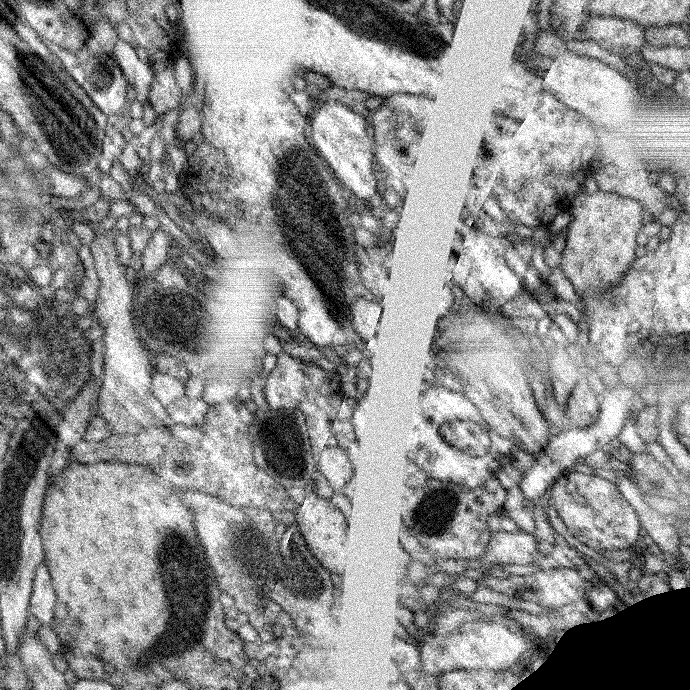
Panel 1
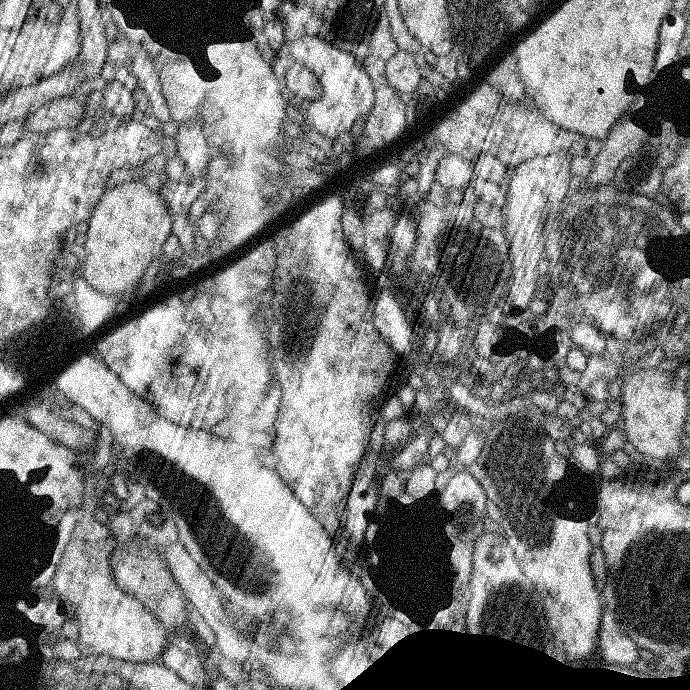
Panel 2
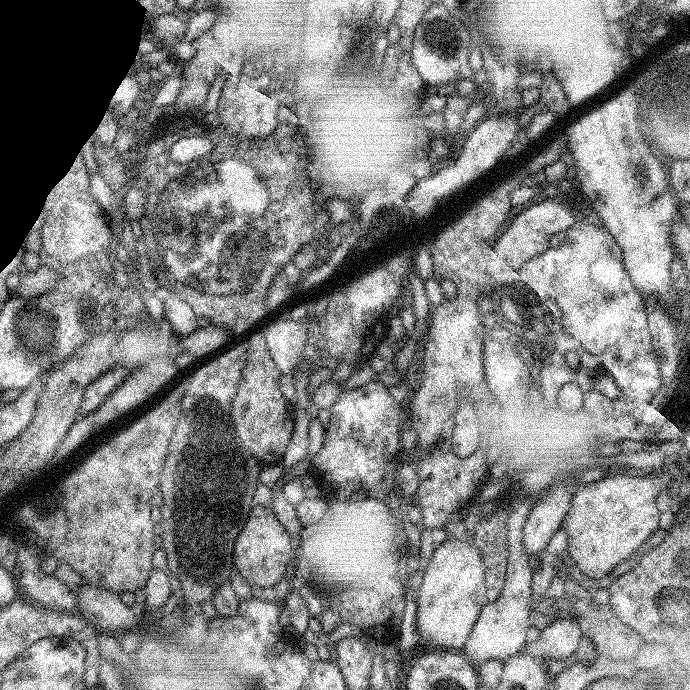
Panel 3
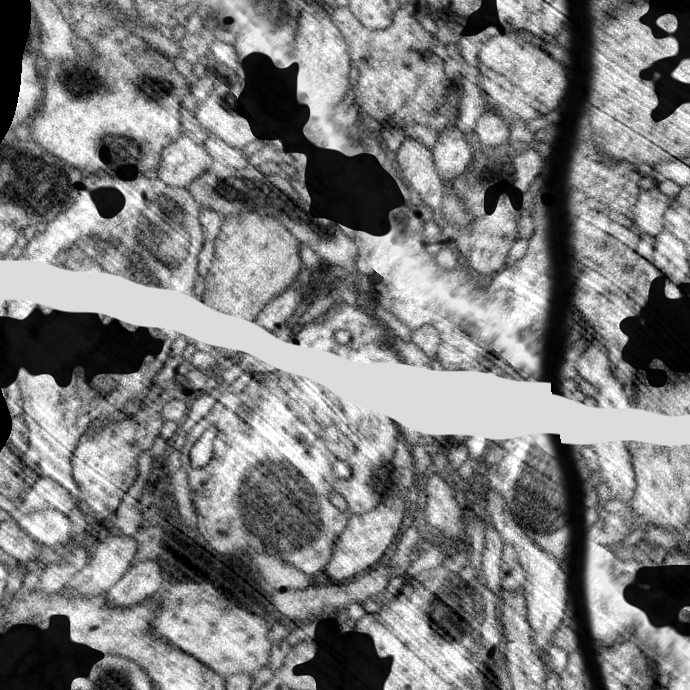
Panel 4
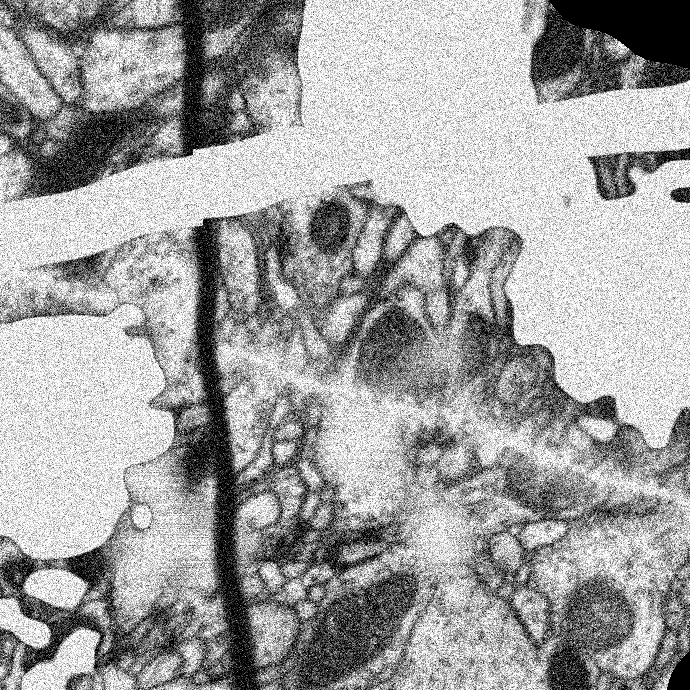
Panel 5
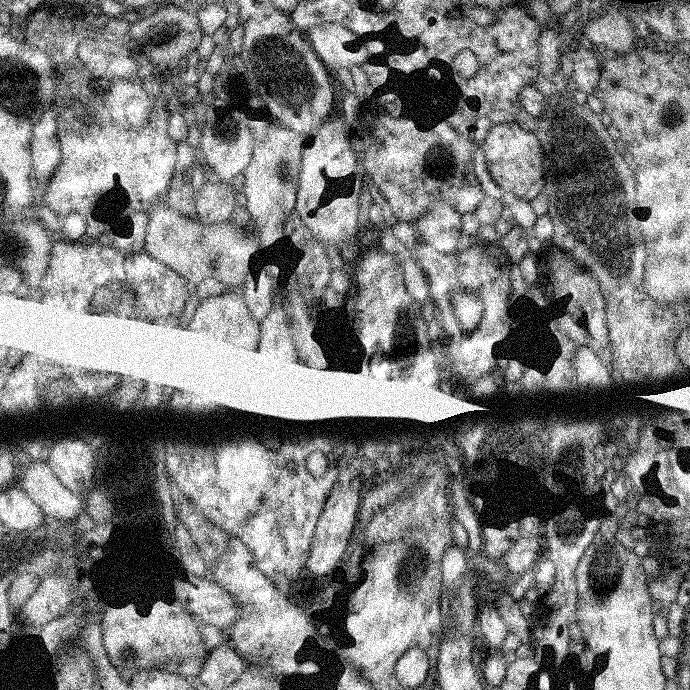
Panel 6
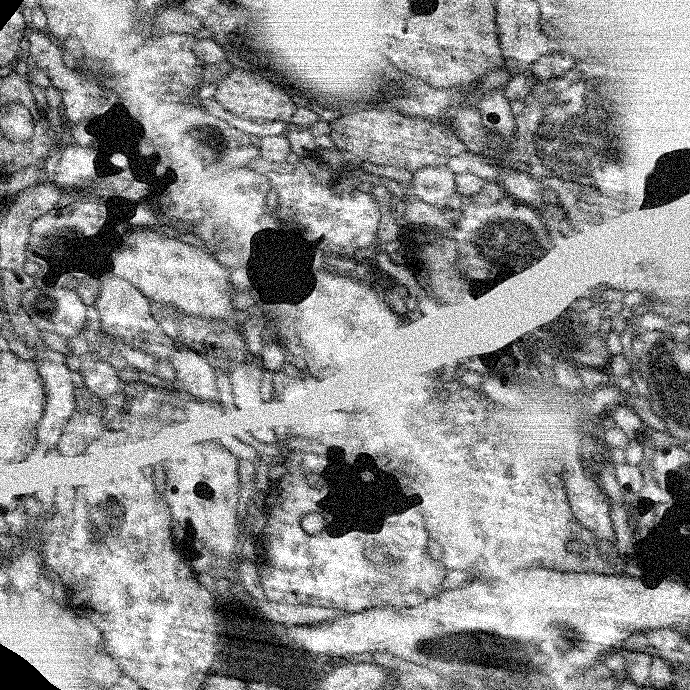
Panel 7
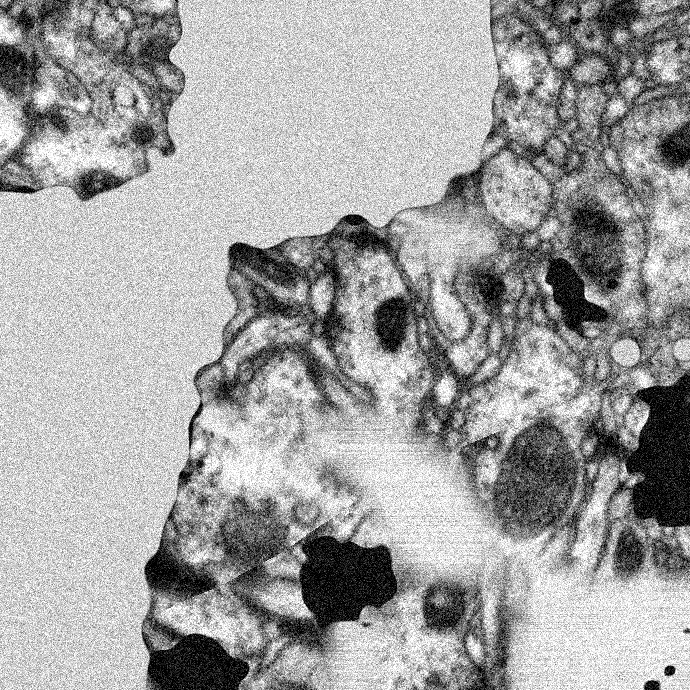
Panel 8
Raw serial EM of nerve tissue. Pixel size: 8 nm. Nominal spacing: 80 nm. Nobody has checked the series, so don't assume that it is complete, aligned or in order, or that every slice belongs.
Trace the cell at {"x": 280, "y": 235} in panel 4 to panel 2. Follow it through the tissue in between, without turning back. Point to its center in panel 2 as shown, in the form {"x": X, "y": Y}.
{"x": 124, "y": 235}

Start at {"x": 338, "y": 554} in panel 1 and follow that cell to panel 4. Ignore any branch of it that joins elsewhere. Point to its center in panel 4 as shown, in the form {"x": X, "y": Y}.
{"x": 522, "y": 82}

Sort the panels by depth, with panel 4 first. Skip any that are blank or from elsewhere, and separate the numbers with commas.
4, 8, 5, 6, 3, 7, 2, 1

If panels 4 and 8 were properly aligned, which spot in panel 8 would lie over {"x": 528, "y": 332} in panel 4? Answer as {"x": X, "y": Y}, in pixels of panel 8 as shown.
{"x": 544, "y": 422}

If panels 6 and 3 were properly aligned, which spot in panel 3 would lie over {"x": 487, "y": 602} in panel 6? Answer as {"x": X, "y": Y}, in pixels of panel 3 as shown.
{"x": 454, "y": 151}

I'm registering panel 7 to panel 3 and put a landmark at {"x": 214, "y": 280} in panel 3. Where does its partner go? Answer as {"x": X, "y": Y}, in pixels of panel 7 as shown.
{"x": 549, "y": 124}

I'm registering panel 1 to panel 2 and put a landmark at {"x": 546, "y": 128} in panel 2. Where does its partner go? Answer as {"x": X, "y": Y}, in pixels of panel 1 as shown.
{"x": 135, "y": 461}

